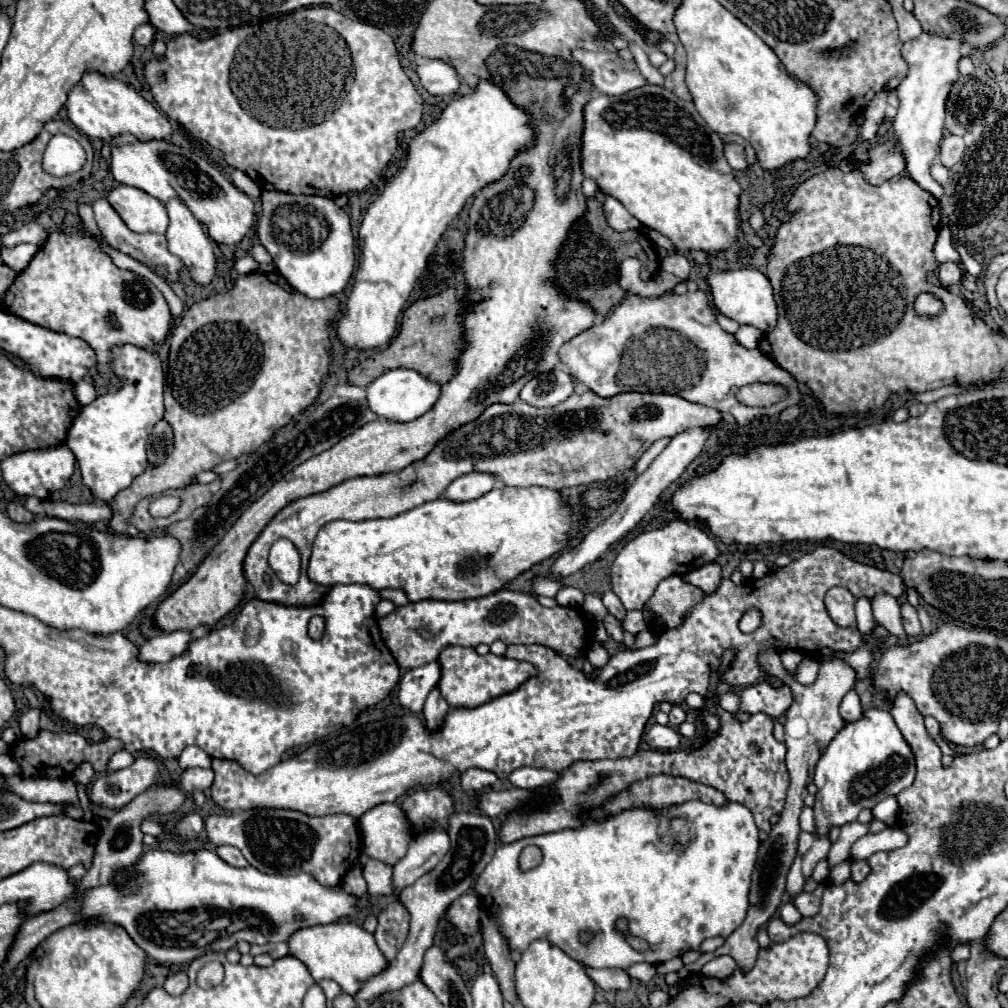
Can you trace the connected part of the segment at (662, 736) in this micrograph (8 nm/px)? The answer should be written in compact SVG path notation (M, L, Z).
M653 724L645 732L645 742L653 750L677 750L679 748L679 734L671 726L661 726Z

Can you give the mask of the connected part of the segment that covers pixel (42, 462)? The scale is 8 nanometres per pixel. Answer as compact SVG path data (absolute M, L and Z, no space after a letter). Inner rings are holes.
M65 444L55 446L55 448L45 448L45 450L21 452L21 454L9 456L7 460L1 462L3 480L17 496L35 496L41 500L47 500L51 496L51 492L61 490L67 484L67 480L71 478L73 468L75 468L75 456Z

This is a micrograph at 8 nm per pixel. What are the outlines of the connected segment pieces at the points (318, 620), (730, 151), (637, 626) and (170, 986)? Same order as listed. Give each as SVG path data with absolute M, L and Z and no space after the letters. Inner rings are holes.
M314 616L311 618L308 625L308 634L313 639L321 639L323 632L325 631L325 620L320 616Z
M727 144L725 146L725 158L733 170L745 170L747 160L745 160L745 150L739 144Z
M633 610L633 612L627 612L627 616L625 616L625 620L623 620L623 628L625 628L627 632L631 632L633 636L637 636L641 630L647 628L645 620L639 618L639 616L641 616L641 612L639 612L639 610Z
M175 972L175 974L171 974L171 976L167 976L167 980L165 980L165 984L163 984L163 988L169 992L169 994L173 994L173 996L179 996L179 994L183 994L185 990L187 990L187 974L185 972Z

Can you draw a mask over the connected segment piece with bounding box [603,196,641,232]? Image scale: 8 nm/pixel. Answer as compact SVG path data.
M607 196L605 202L603 202L603 214L605 214L605 218L607 218L607 224L609 224L613 230L617 230L617 232L641 228L641 222L639 222L637 218L633 218L633 216L625 210L625 206L623 206L619 200L611 198L611 196Z

